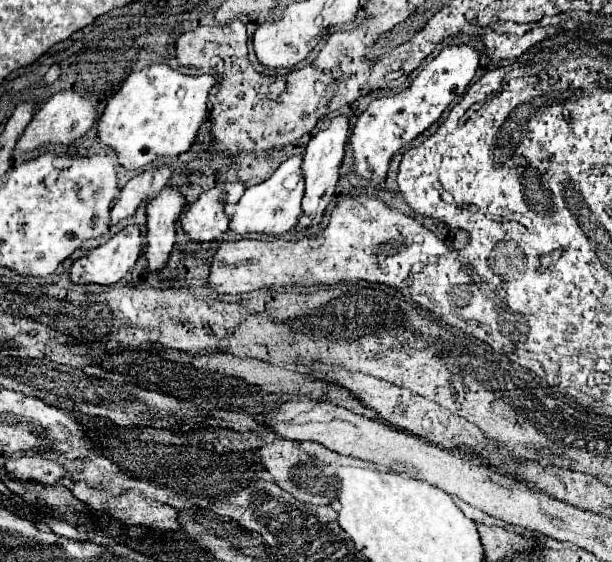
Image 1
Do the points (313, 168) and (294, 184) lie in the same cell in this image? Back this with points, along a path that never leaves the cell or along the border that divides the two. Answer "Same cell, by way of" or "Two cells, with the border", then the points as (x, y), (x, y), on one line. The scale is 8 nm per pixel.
Two cells, with the border (294, 231), (300, 217), (303, 215), (302, 199), (304, 198), (305, 179), (302, 171), (302, 153)

